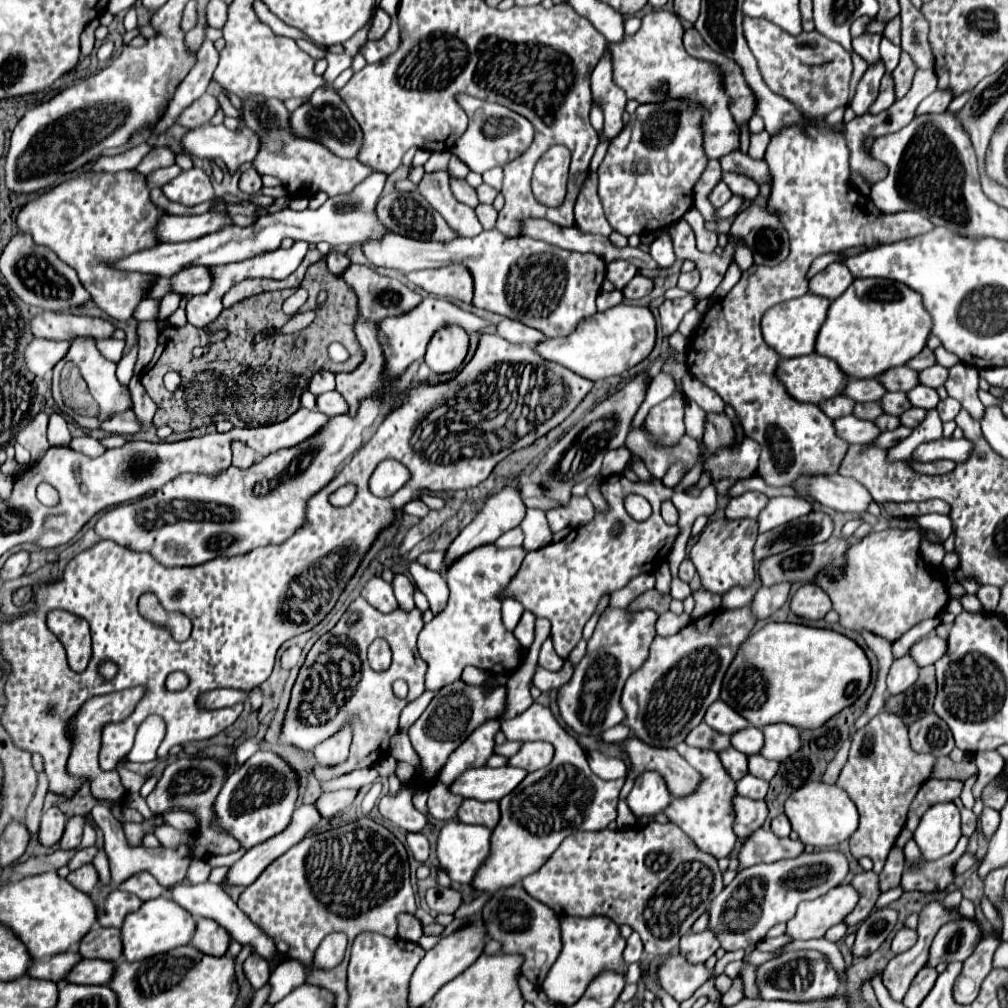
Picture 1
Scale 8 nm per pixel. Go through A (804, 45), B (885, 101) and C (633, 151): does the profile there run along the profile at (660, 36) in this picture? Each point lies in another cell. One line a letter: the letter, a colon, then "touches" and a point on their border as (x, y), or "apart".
A: apart
B: apart
C: touches (702, 117)

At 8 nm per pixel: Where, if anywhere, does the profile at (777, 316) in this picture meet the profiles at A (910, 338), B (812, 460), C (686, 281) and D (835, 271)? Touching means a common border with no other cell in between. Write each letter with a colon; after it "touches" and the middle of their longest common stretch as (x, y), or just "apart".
A: touches (820, 326)
B: touches (762, 317)
C: apart
D: touches (819, 295)

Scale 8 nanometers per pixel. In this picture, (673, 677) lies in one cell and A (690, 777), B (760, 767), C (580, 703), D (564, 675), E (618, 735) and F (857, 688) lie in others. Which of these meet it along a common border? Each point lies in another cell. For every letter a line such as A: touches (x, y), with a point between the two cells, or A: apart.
A: touches (652, 744)
B: apart
C: touches (628, 677)
D: apart
E: touches (628, 727)
F: touches (732, 660)

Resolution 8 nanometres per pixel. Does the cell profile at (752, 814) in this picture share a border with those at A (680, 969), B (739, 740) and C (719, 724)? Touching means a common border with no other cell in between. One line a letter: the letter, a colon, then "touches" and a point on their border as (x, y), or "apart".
A: apart
B: apart
C: apart

